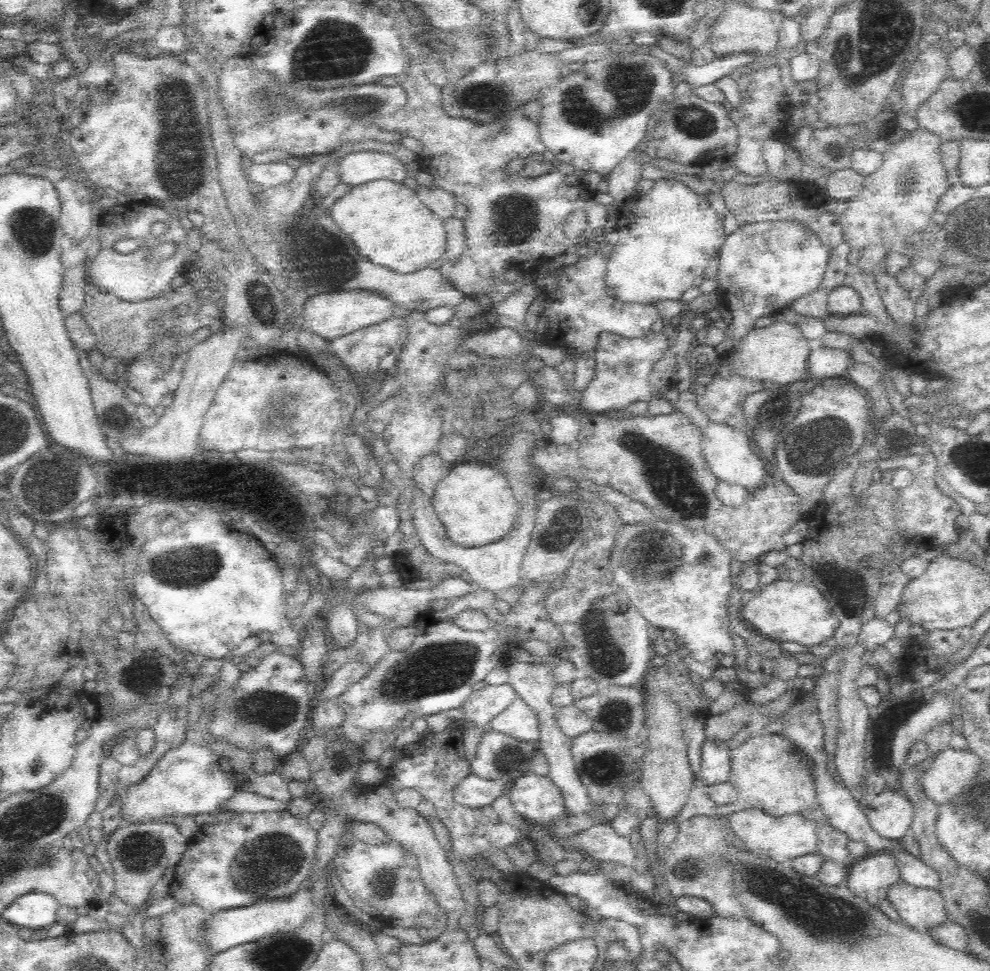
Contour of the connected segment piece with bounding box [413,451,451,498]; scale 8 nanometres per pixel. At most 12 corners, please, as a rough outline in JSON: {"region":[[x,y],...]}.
{"region":[[428,452],[415,467],[414,484],[432,498],[448,475],[438,453]]}

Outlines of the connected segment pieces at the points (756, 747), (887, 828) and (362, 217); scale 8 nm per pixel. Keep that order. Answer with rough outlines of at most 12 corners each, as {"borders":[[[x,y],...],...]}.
{"borders":[[[763,731],[732,747],[730,784],[780,817],[813,807],[813,761]],[[886,787],[863,807],[882,838],[909,833],[914,806],[900,790]],[[404,183],[354,186],[328,213],[362,256],[400,274],[448,247]]]}

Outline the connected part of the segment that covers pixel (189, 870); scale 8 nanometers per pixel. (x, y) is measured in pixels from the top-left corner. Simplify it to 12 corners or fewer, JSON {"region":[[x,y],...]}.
{"region":[[287,810],[208,822],[169,894],[207,915],[290,898],[318,831]]}

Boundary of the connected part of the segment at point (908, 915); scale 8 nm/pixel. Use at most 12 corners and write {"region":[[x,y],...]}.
{"region":[[900,880],[887,899],[922,933],[948,919],[940,891]]}

